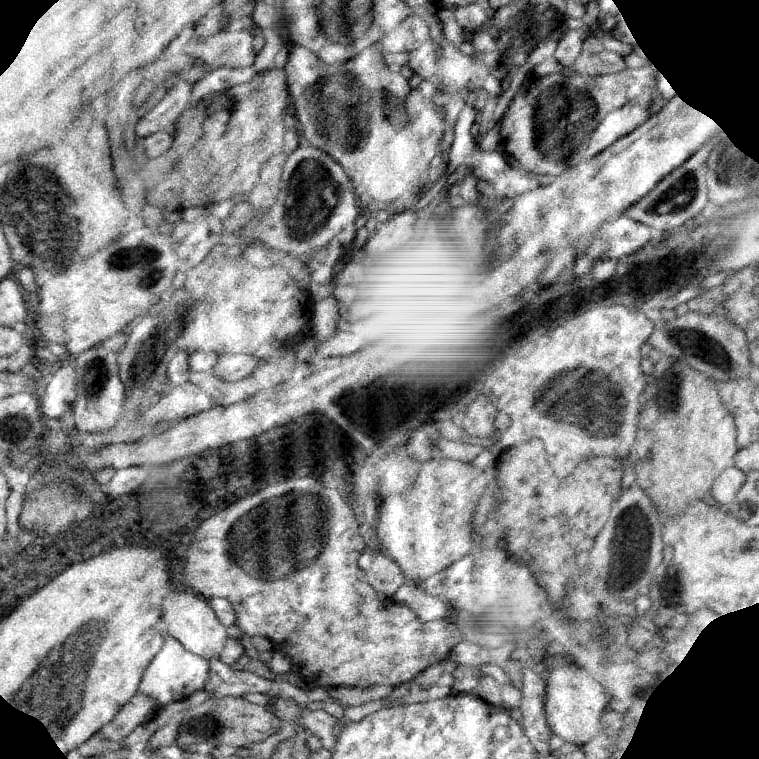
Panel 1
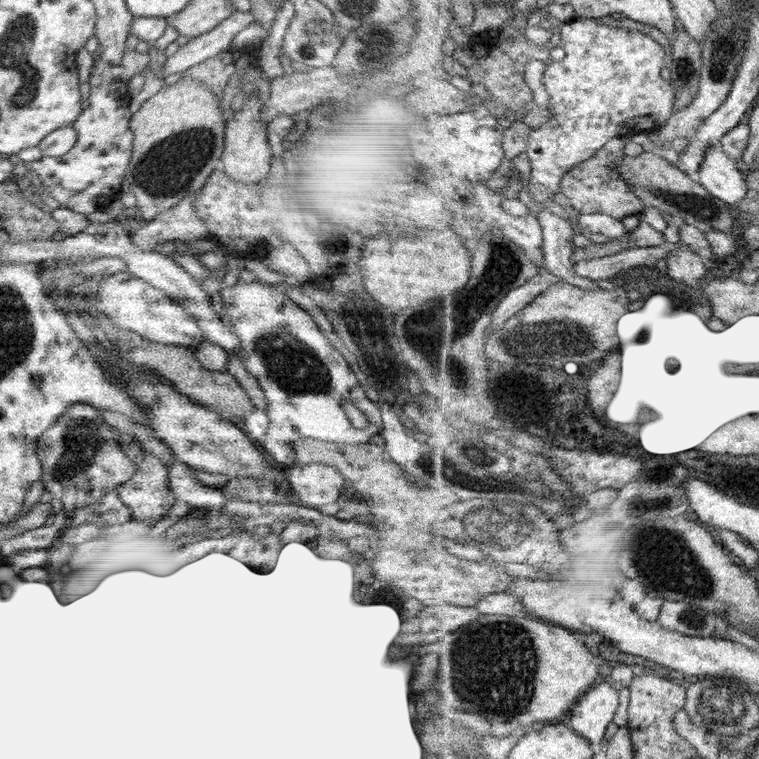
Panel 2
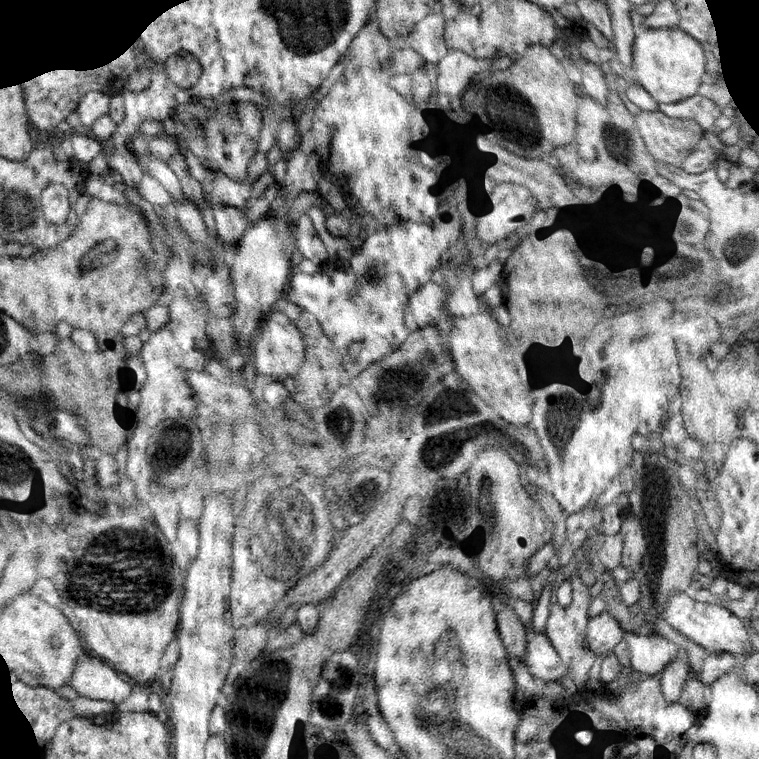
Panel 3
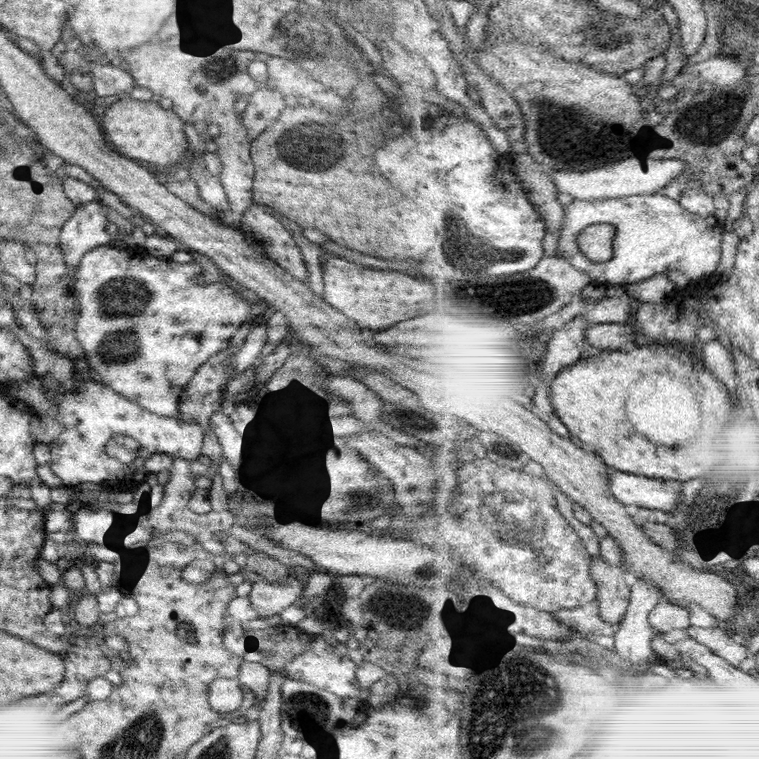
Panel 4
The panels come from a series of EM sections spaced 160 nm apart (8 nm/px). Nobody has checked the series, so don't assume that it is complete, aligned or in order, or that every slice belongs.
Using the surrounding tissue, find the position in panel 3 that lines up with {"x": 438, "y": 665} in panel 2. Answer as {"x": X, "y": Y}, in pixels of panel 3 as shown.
{"x": 116, "y": 512}

